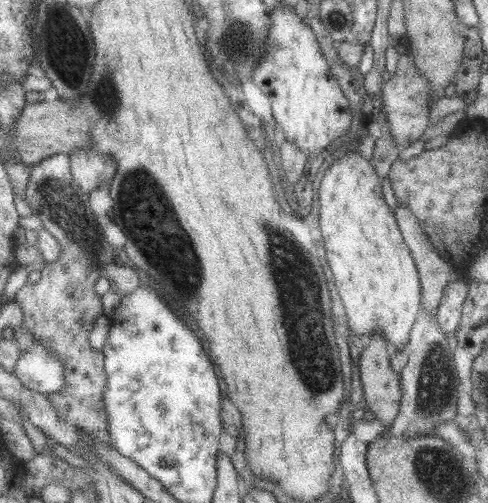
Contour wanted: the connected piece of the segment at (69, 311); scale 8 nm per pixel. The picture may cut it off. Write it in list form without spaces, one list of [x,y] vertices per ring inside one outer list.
[[[69,154],[55,155],[32,166],[30,182],[26,192],[25,201],[33,214],[37,215],[46,231],[51,232],[59,242],[62,249],[61,257],[57,261],[48,262],[41,270],[41,278],[35,283],[25,283],[16,293],[16,302],[23,311],[23,325],[29,337],[45,343],[48,351],[56,353],[62,359],[66,368],[66,386],[56,394],[49,394],[48,400],[57,408],[61,421],[76,425],[84,435],[105,445],[114,445],[109,429],[109,414],[106,408],[106,391],[108,390],[108,373],[106,370],[106,355],[91,343],[91,334],[100,317],[106,315],[102,297],[97,295],[95,285],[102,276],[104,267],[109,261],[115,261],[113,247],[105,241],[103,231],[99,231],[97,221],[93,219],[87,202],[87,195],[82,187],[76,183],[71,157]]]

